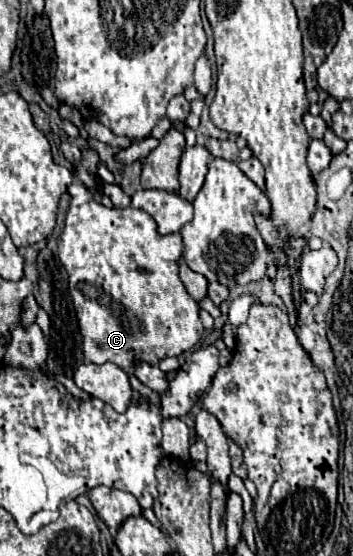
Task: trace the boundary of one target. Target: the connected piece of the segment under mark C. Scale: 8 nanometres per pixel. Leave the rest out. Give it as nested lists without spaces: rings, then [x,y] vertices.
[[[75,180],[69,188],[71,204],[65,228],[59,236],[59,260],[69,276],[69,294],[83,336],[85,362],[113,362],[127,374],[133,374],[137,360],[157,366],[167,356],[179,356],[191,350],[203,334],[199,304],[187,294],[179,280],[179,258],[183,256],[181,234],[159,234],[155,220],[137,208],[105,208],[93,200],[89,190]]]

